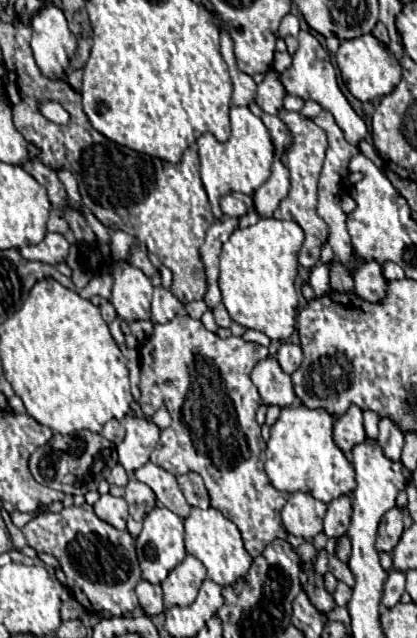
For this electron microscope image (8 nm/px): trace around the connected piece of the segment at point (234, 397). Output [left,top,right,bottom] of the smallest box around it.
[139,314,287,558]

